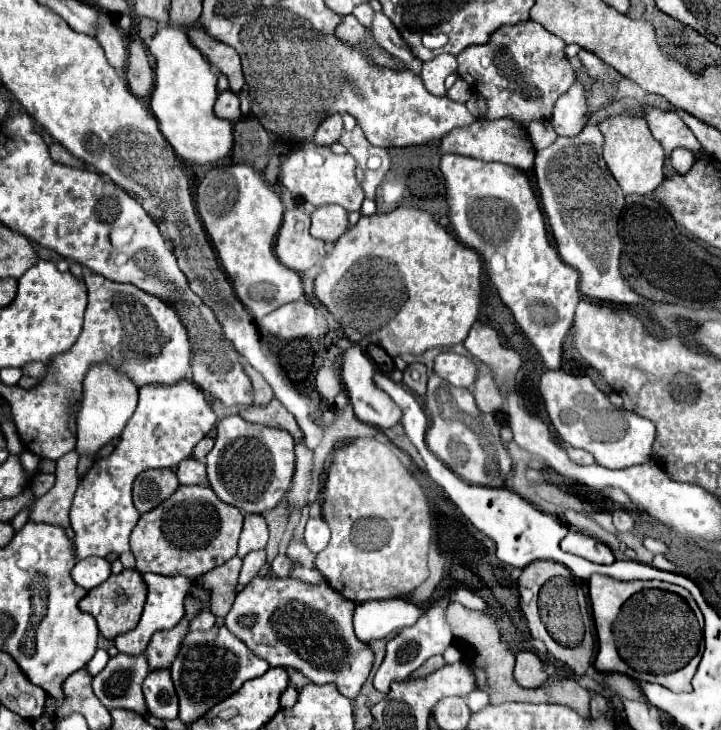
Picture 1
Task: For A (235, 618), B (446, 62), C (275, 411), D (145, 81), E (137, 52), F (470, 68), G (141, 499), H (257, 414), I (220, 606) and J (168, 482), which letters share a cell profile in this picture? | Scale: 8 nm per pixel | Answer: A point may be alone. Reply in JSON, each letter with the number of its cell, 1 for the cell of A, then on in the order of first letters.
{"A":1,"B":2,"C":3,"D":4,"E":4,"F":5,"G":6,"H":3,"I":7,"J":6}

